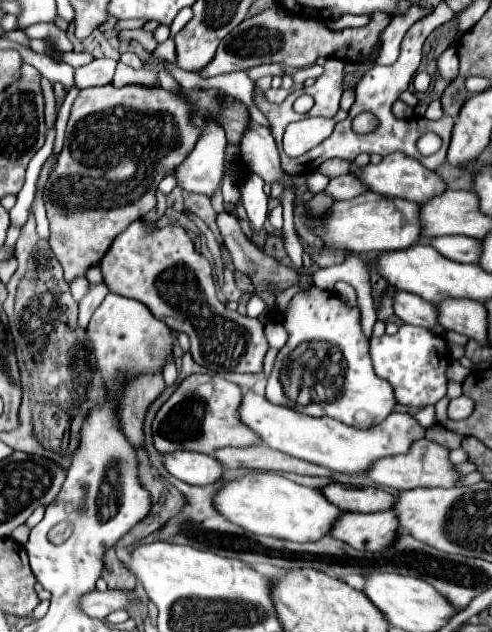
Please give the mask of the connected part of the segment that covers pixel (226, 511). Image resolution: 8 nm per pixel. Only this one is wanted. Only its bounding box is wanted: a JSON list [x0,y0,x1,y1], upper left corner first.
[213,470,343,542]

